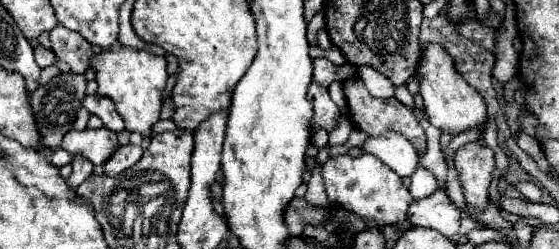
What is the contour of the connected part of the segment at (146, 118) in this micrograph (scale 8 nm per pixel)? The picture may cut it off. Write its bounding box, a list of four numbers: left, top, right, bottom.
[90,47,168,139]

